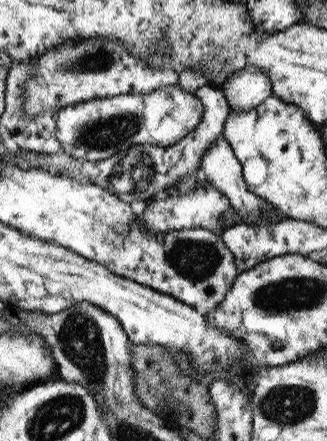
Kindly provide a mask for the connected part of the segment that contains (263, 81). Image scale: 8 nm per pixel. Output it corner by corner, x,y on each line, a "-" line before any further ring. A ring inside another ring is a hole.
246,66
234,72
220,87
235,112
255,110
259,104
275,97
268,76
258,66

